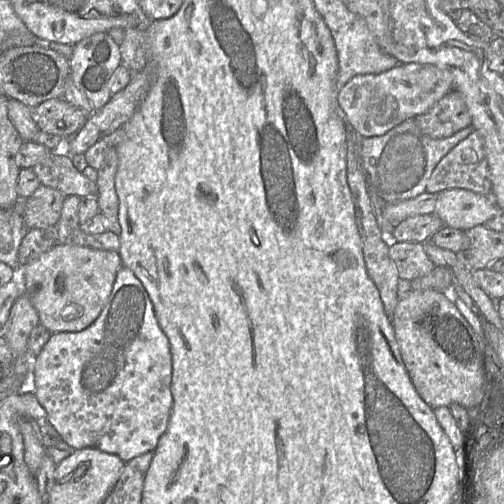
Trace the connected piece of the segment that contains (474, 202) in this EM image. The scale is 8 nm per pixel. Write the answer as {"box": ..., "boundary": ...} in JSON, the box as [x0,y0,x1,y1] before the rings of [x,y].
{"box":[433,188,498,231],"boundary":[[[451,188],[438,193],[433,213],[442,220],[444,226],[466,231],[484,225],[498,209],[490,196]]]}

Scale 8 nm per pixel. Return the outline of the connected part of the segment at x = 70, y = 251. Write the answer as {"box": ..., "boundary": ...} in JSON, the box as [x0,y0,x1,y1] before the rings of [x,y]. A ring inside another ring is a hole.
{"box":[22,243,123,334],"boundary":[[[56,243],[38,259],[22,268],[22,291],[28,295],[36,309],[39,323],[51,334],[79,332],[91,325],[101,313],[121,267],[123,264],[117,251]]]}

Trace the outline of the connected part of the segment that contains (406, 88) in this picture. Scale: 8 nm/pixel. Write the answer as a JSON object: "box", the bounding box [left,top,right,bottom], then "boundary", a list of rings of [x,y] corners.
{"box":[337,63,454,137],"boundary":[[[399,63],[379,74],[355,75],[339,89],[337,102],[351,130],[363,137],[372,137],[427,112],[451,91],[454,86],[449,71],[431,64]]]}

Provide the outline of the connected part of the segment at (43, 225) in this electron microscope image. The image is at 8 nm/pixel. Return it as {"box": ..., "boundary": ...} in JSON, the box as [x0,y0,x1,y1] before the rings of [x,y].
{"box":[24,185,65,229],"boundary":[[[40,185],[24,200],[24,223],[28,229],[53,229],[61,216],[65,195]]]}

